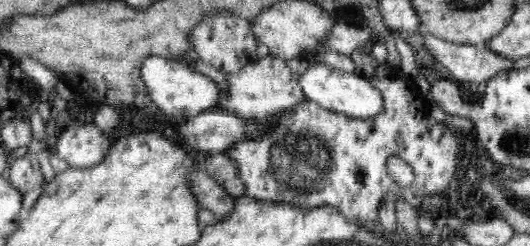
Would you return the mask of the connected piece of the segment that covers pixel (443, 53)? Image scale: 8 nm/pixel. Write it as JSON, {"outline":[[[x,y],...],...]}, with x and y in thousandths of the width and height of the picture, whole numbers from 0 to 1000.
{"outline":[[[800,118],[791,134],[796,142],[800,191],[849,289],[851,325],[909,337],[943,293],[970,280],[966,244],[928,224],[928,211],[915,207],[913,191],[858,179],[830,159]]]}

